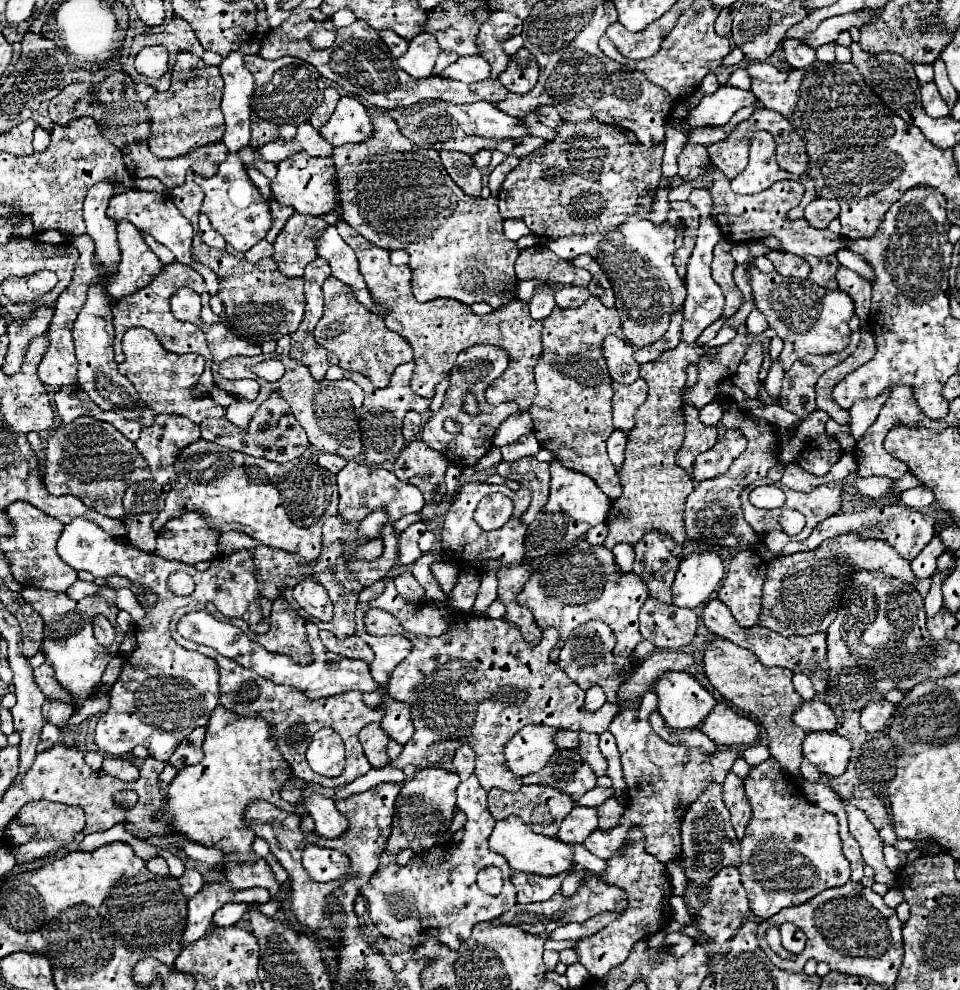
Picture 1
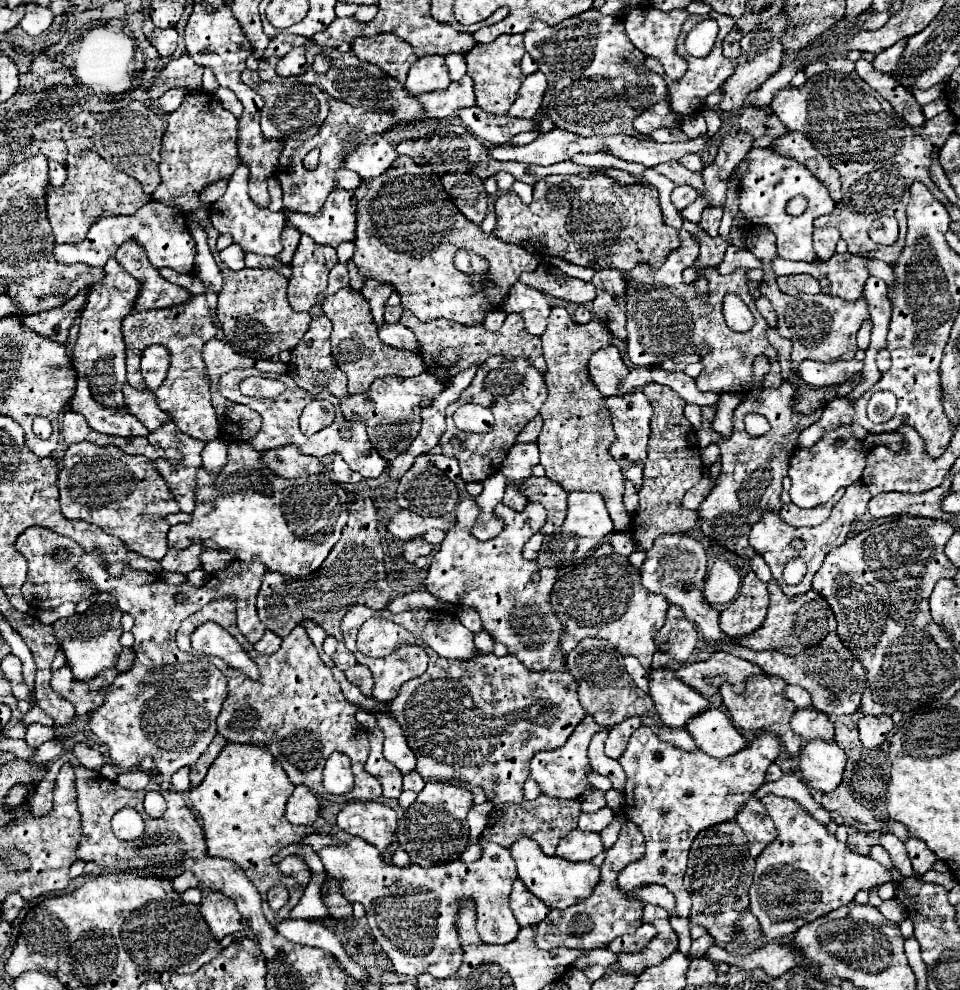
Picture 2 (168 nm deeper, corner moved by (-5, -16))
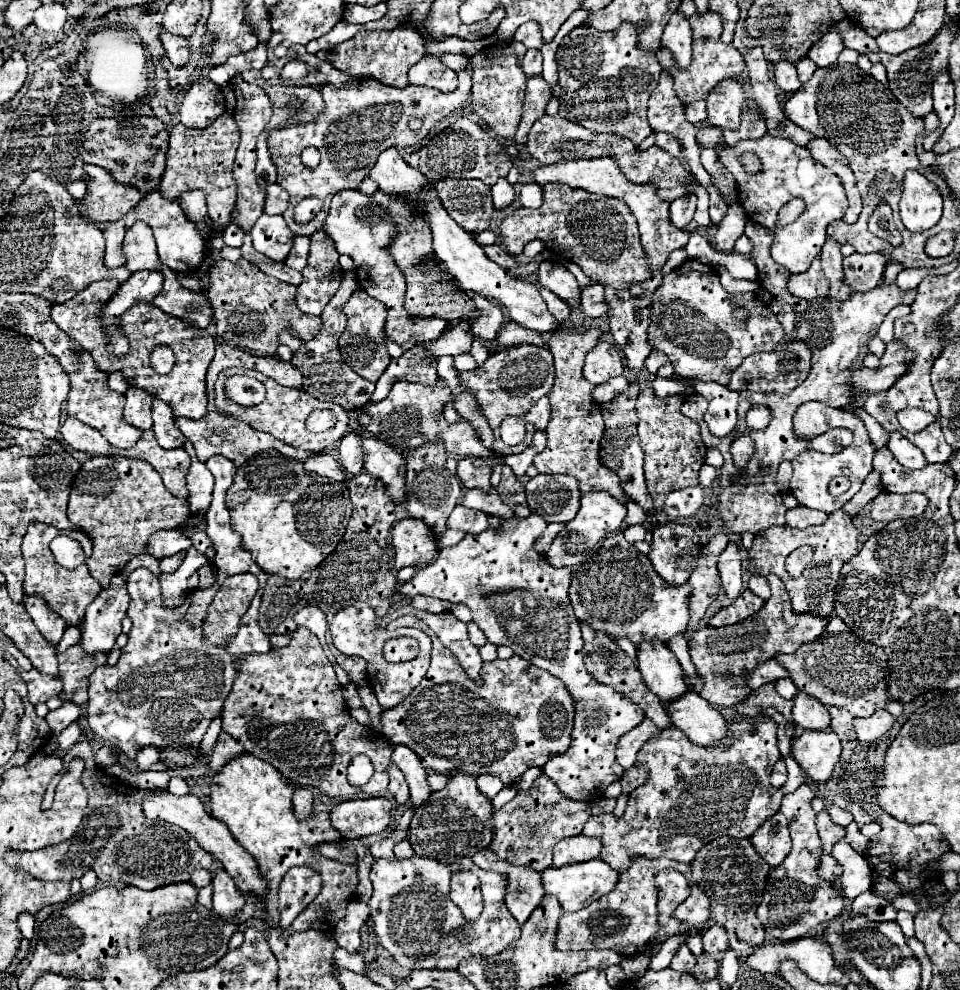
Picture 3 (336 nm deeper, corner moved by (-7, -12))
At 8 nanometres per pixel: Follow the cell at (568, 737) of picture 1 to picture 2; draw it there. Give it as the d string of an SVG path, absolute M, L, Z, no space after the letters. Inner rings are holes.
M592 770L592 772L588 774L588 776L590 776L590 778L588 778L588 780L590 780L590 784L592 784L594 788L598 788L598 790L602 790L602 792L606 792L606 790L610 790L610 788L612 788L612 782L610 782L608 778L604 778L604 776L600 776L598 772L594 772L594 770Z

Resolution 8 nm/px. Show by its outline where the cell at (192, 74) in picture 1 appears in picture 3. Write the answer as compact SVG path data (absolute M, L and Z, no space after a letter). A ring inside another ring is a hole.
M222 114L206 130L192 130L184 124L174 126L170 132L170 148L166 160L166 172L160 184L160 194L168 200L178 200L182 192L200 188L208 196L208 216L212 218L214 230L224 232L230 224L230 216L236 204L236 188L232 178L232 164L240 144L240 132L230 114Z

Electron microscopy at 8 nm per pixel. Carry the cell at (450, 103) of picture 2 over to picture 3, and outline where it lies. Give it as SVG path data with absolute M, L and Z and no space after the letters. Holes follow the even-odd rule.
M466 66L458 74L458 90L444 94L434 88L390 88L376 80L366 80L358 86L342 86L336 88L332 84L320 86L320 94L324 98L324 110L310 122L288 122L284 128L272 130L268 136L268 152L278 172L278 184L290 194L290 202L286 212L282 214L288 228L296 236L312 236L320 230L328 216L328 206L334 194L340 190L352 188L358 190L360 182L370 174L378 156L388 148L416 148L428 136L428 132L436 126L438 120L446 118L450 112L458 110L468 98L472 88L472 66ZM418 116L424 120L420 132L412 132L408 128L408 118ZM314 146L320 150L322 158L316 168L304 168L300 154L304 148ZM300 198L320 198L324 200L324 210L310 224L296 224L292 212Z

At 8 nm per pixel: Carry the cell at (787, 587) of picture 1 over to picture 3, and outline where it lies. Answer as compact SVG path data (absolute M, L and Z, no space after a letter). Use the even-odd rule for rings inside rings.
M768 576L768 584L772 588L772 596L754 616L724 628L702 626L688 638L692 664L696 674L704 680L700 696L714 706L736 706L746 700L752 690L746 688L744 672L752 672L756 666L774 658L776 654L796 652L802 644L816 640L828 622L818 616L794 616L782 580L778 576ZM724 674L728 674L732 682L728 682Z

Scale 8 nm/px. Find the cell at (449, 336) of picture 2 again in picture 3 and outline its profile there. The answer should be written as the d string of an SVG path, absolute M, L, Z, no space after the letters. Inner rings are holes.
M510 322L508 326L504 326L498 334L498 338L492 342L498 348L504 348L504 346L518 346L518 344L536 344L536 346L544 346L544 340L538 332L534 330L526 330L522 328L520 324L516 322Z

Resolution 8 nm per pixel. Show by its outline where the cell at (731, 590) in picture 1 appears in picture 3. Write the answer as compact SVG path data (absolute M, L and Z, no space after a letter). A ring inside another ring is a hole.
M744 590L730 606L722 608L720 612L716 612L716 614L708 620L708 626L720 628L720 626L736 624L736 622L752 616L754 612L758 612L762 606L764 606L764 600L762 600L762 598L758 598L758 596L752 594L750 590Z

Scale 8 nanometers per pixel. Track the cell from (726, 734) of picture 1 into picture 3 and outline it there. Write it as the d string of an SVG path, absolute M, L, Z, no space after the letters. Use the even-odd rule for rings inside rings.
M694 690L684 692L678 700L668 702L666 712L670 716L670 722L680 728L690 738L690 742L696 742L700 746L714 744L726 732L724 716L706 704L706 700Z

